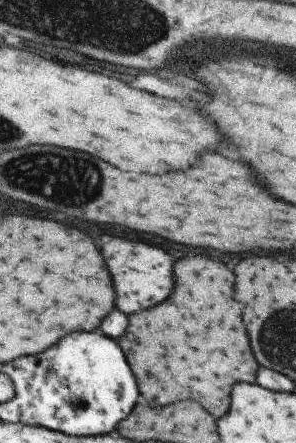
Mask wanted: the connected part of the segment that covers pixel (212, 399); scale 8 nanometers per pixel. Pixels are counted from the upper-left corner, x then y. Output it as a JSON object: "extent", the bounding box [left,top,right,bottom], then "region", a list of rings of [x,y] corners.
{"extent":[120,255,258,419],"region":[[[194,255],[174,263],[174,277],[176,287],[164,303],[128,315],[128,329],[120,337],[120,347],[138,381],[141,402],[148,406],[162,407],[174,401],[192,399],[200,403],[214,419],[220,419],[220,415],[228,411],[232,385],[240,381],[254,383],[254,373],[258,369],[250,353],[248,335],[240,323],[240,303],[232,299],[234,275],[224,265],[212,263],[206,257],[202,259],[202,255]]]}

